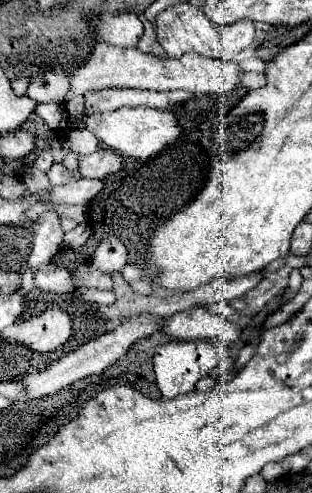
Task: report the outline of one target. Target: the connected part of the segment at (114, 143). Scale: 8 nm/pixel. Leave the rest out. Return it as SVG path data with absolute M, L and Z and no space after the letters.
M122 107L110 113L96 113L88 117L88 129L98 137L100 143L104 143L110 149L120 151L126 157L132 159L154 159L156 155L164 153L168 147L176 145L176 141L182 135L182 127L172 111L162 111L162 109L152 109L152 107Z

